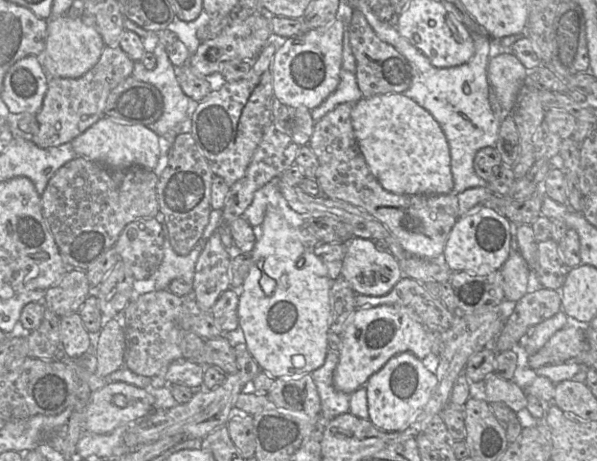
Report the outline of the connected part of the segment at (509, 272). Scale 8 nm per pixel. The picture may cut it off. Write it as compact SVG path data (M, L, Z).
M519 251L510 253L500 268L500 272L503 277L504 297L507 305L516 303L532 287L539 286L534 283L533 273Z

